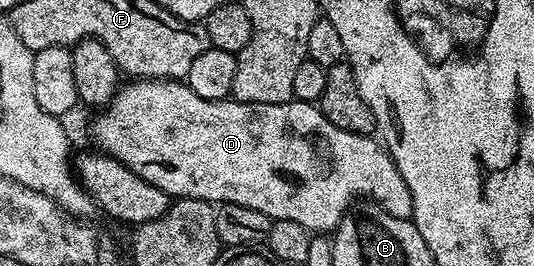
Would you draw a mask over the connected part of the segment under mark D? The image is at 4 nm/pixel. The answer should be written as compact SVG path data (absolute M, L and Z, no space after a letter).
M135 79L127 84L120 88L119 92L115 94L115 98L111 100L110 105L100 112L103 114L95 121L95 133L99 136L98 148L108 157L125 163L125 167L129 167L129 171L141 175L141 179L153 183L153 187L161 187L161 191L165 191L173 199L188 197L189 199L201 199L212 203L225 205L237 203L241 207L253 207L253 211L261 211L274 220L301 223L301 227L305 227L313 235L334 234L335 230L339 228L345 207L350 206L356 199L370 198L374 204L381 206L387 213L395 214L396 217L410 218L411 216L413 195L403 187L401 171L397 171L395 160L387 154L382 144L374 136L345 131L341 127L329 123L329 119L325 119L323 110L319 108L318 104L294 99L285 103L245 103L234 99L210 101L209 99L201 99L201 95L197 95L197 91L193 91L182 80Z

